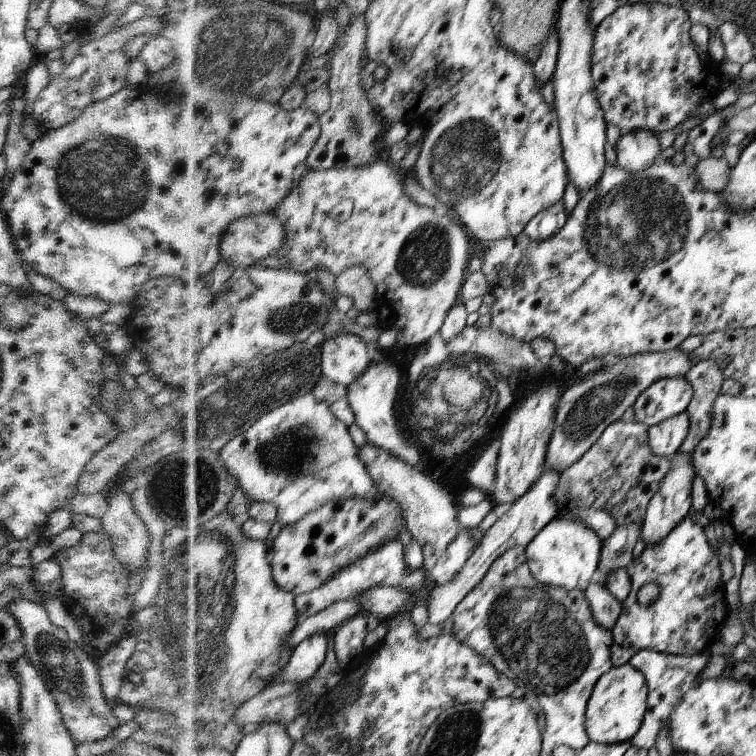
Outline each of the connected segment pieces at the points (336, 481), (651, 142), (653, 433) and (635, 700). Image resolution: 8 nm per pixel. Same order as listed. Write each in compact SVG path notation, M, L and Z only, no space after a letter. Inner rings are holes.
M313 393L296 398L266 414L258 424L247 432L234 437L221 449L222 462L228 471L240 480L241 488L253 502L267 502L278 506L277 521L283 530L302 522L308 514L320 510L322 506L348 498L382 498L384 492L376 485L368 466L361 458L361 448L354 442L350 426L336 418L327 403L318 401Z
M632 130L622 133L616 146L617 164L630 172L644 172L656 164L662 150L660 142L650 130Z
M687 411L649 428L649 446L660 457L672 457L688 437L691 416Z
M629 663L614 667L597 683L585 714L589 741L614 745L632 740L641 729L649 710L649 688L640 670Z

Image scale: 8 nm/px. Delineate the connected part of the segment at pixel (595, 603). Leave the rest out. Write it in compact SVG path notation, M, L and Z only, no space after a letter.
M598 579L592 581L584 592L591 603L593 618L604 630L612 630L622 613L622 603L616 600Z

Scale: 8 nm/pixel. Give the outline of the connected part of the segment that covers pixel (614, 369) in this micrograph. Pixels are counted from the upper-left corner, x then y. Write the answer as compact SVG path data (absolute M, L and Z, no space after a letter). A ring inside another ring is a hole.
M678 348L658 353L634 354L622 357L617 364L608 365L592 373L588 380L570 386L558 402L556 428L549 442L545 469L560 478L589 453L615 421L622 420L624 412L633 407L655 381L685 377L691 368L688 356Z

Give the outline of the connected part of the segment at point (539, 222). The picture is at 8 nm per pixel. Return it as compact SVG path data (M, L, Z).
M562 201L538 213L525 228L525 234L536 242L546 242L564 228L567 214Z

